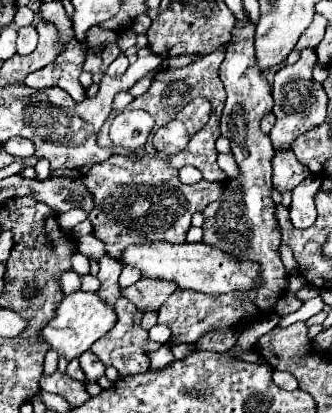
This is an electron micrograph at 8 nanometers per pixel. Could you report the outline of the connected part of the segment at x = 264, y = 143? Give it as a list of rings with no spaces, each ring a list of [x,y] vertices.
[[[247,19],[245,23],[235,23],[231,41],[225,49],[227,55],[219,69],[219,77],[227,91],[219,129],[221,135],[231,141],[231,151],[239,167],[239,175],[229,177],[219,201],[213,201],[203,211],[203,243],[215,245],[231,255],[237,255],[239,259],[259,261],[263,285],[251,293],[235,291],[229,295],[205,295],[193,290],[177,289],[157,311],[157,323],[169,325],[173,331],[169,341],[171,347],[177,343],[195,343],[203,333],[217,327],[233,327],[237,323],[257,319],[263,313],[271,313],[285,291],[287,273],[279,257],[281,233],[275,219],[275,203],[271,199],[271,157],[275,155],[275,151],[271,147],[269,135],[261,133],[259,129],[261,117],[267,115],[273,107],[273,97],[267,79],[259,73],[259,67],[255,65],[253,33],[255,23],[251,19]]]

